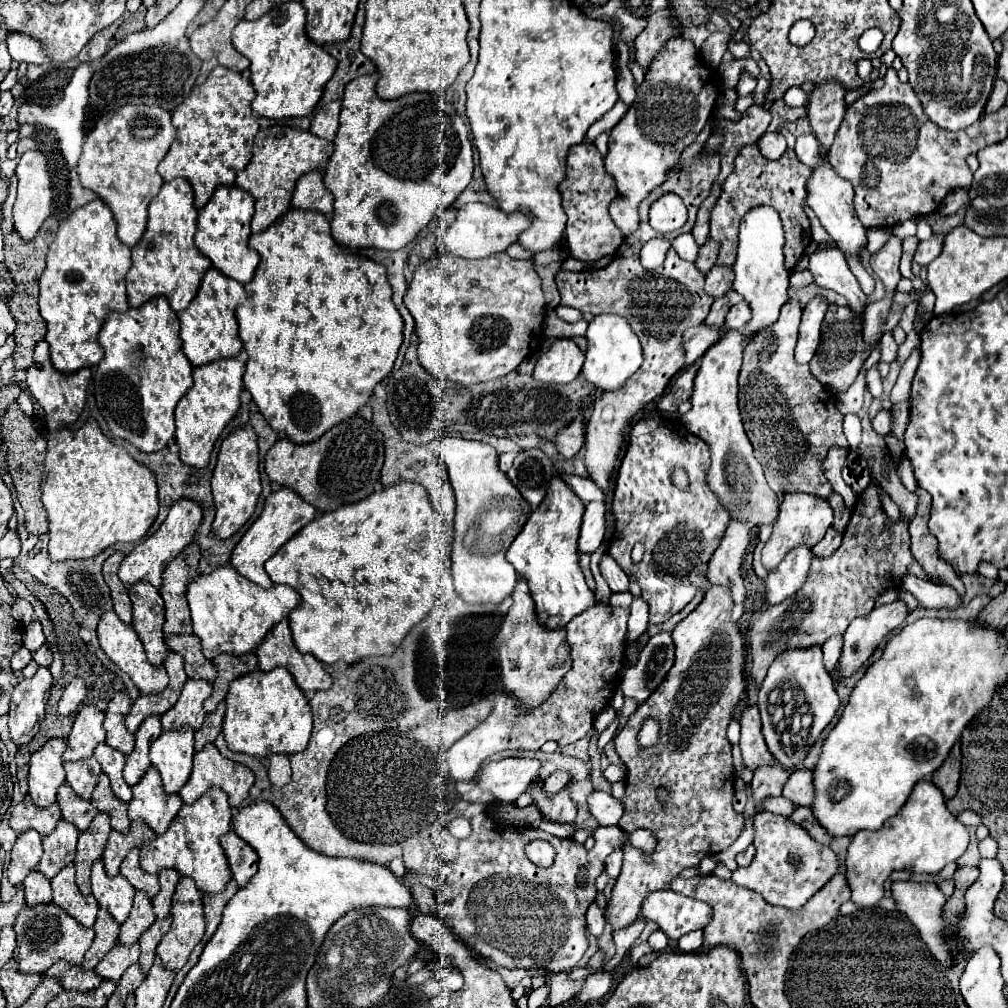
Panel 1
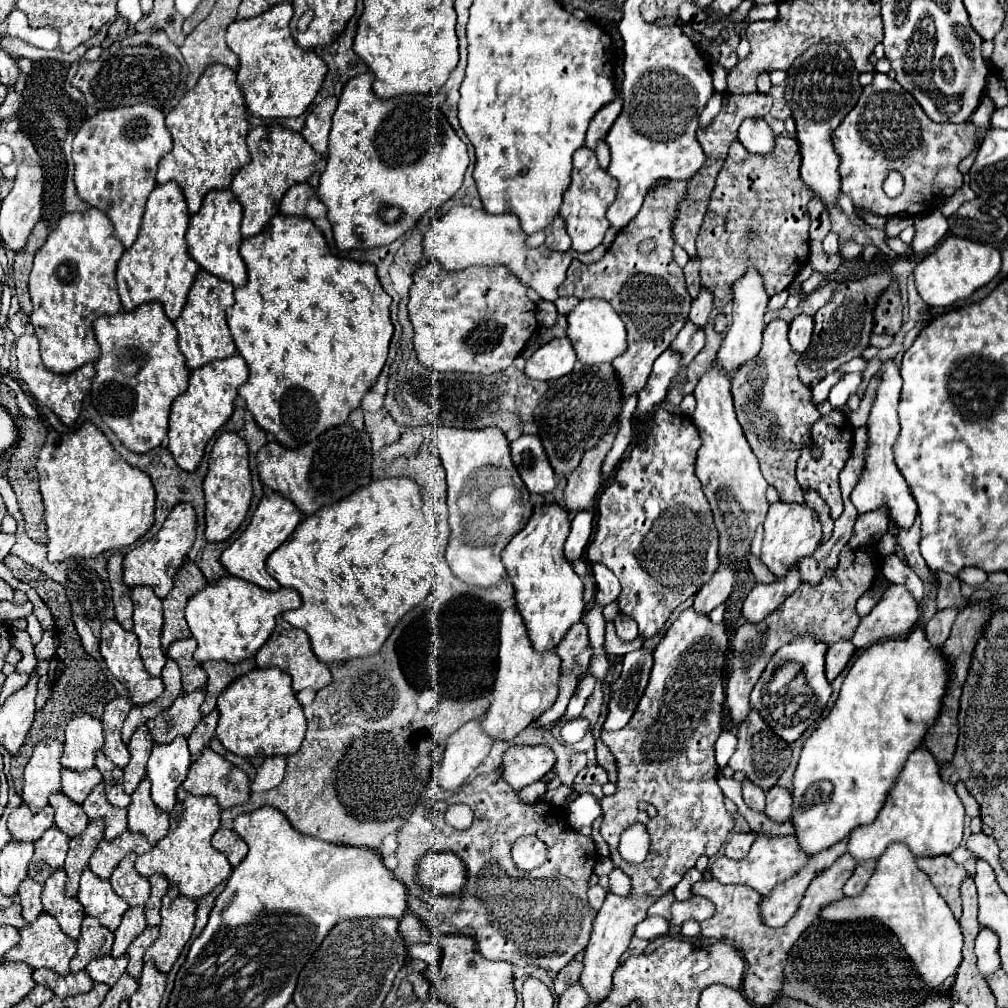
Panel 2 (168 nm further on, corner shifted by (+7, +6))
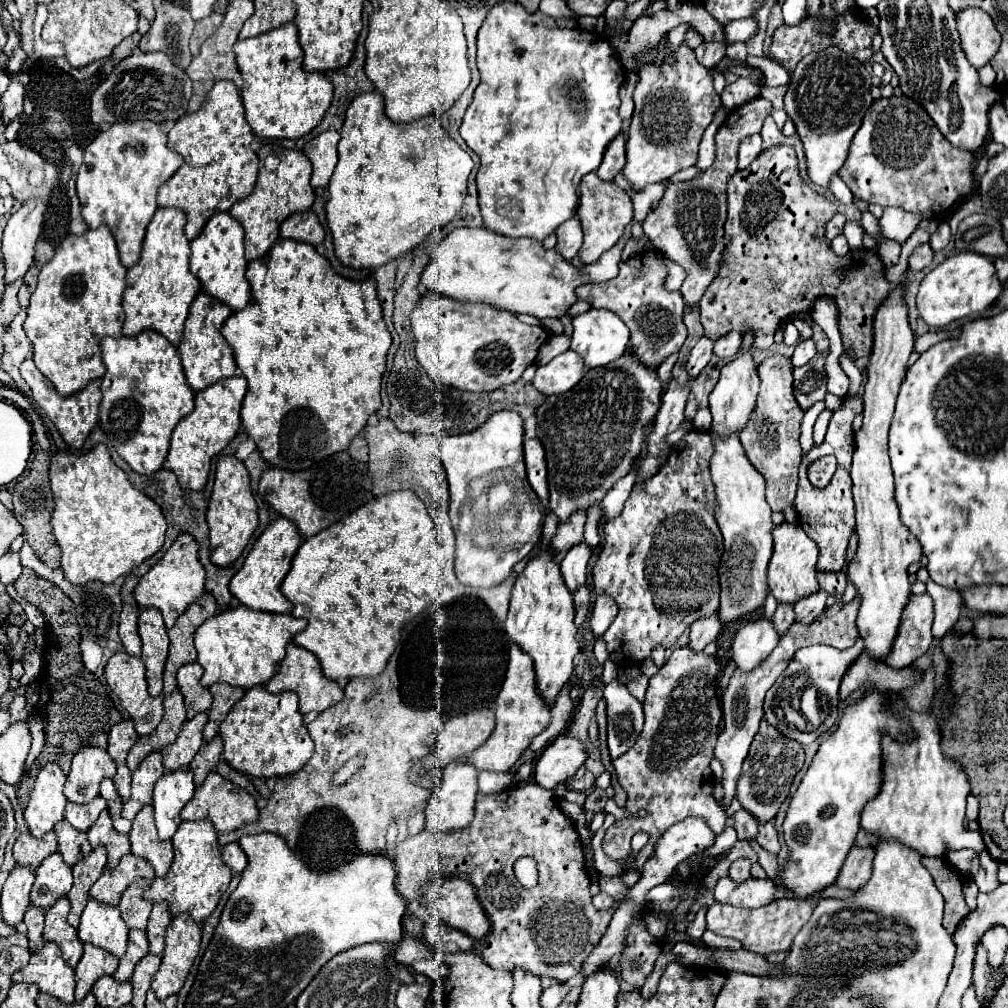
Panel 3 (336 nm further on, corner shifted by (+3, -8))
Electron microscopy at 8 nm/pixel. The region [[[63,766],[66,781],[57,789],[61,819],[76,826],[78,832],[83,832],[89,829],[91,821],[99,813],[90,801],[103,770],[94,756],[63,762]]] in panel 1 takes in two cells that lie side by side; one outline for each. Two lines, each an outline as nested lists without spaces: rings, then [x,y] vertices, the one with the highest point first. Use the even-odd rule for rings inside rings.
[[[89,757],[81,761],[63,762],[66,781],[74,794],[82,797],[85,801],[91,801],[92,792],[98,785],[99,775],[103,774],[102,767],[95,757]]]
[[[62,784],[57,789],[57,802],[61,810],[61,819],[76,826],[78,832],[89,829],[91,821],[99,813],[90,801],[78,797],[67,784]]]

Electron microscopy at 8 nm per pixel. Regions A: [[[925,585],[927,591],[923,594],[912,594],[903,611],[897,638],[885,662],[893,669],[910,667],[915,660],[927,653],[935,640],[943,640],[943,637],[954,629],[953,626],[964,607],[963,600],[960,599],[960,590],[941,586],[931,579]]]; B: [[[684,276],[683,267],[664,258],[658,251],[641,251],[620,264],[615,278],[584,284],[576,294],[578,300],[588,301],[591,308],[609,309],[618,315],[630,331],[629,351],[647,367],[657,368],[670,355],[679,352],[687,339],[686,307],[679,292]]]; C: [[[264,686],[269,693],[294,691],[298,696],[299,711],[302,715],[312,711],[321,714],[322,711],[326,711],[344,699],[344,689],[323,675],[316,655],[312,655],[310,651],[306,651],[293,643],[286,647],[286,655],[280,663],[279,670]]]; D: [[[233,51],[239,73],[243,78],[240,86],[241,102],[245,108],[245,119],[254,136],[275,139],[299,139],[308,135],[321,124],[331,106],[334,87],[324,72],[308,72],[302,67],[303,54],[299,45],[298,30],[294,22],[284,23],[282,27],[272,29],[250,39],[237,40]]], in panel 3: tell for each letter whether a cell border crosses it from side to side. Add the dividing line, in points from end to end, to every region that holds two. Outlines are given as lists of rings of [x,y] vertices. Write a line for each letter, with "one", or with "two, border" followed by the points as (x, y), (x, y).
A: two, border (926, 591), (933, 602), (931, 632), (934, 640)
B: two, border (667, 259), (664, 262), (665, 275), (662, 286), (669, 291), (678, 291)
C: one
D: one

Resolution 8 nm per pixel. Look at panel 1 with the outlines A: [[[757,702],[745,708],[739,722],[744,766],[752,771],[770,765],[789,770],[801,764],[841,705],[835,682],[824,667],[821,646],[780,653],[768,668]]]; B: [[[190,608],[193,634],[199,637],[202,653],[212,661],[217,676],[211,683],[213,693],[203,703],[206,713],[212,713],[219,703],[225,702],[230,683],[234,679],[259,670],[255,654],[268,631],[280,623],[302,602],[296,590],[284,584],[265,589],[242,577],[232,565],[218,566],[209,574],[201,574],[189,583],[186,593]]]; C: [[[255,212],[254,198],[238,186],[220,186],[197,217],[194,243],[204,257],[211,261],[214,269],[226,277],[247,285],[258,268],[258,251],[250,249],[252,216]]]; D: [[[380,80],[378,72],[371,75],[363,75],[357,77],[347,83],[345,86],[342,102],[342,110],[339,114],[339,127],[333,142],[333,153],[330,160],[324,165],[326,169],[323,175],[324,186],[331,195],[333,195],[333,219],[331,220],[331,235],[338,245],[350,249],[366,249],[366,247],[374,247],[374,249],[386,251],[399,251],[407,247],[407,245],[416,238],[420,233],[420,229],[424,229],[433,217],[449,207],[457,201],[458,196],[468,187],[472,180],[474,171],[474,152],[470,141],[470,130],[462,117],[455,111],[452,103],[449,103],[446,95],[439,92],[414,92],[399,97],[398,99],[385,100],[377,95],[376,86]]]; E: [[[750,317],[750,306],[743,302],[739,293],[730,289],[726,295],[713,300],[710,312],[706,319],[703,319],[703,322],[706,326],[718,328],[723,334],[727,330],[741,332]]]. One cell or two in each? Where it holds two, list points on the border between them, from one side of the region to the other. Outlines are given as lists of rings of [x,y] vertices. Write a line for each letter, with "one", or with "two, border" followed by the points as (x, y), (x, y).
A: two, border (757, 705), (761, 734), (767, 749), (781, 766)
B: two, border (254, 652), (246, 652), (244, 654), (221, 653), (211, 660)
C: one
D: one
E: two, border (742, 302), (737, 302), (725, 315), (724, 325), (726, 330)

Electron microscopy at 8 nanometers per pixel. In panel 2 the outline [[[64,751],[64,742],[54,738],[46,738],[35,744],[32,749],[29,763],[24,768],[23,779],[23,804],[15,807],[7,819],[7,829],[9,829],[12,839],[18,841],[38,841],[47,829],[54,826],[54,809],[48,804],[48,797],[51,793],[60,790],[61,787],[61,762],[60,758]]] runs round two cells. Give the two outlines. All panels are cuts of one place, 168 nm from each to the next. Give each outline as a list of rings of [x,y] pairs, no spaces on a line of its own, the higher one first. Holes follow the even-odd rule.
[[[46,738],[35,744],[29,763],[24,768],[23,804],[31,813],[39,813],[48,804],[51,793],[61,787],[61,762],[64,742]]]
[[[25,804],[15,807],[7,819],[7,829],[9,829],[12,839],[18,841],[38,841],[47,829],[54,826],[54,809],[47,804],[39,813],[31,813]]]

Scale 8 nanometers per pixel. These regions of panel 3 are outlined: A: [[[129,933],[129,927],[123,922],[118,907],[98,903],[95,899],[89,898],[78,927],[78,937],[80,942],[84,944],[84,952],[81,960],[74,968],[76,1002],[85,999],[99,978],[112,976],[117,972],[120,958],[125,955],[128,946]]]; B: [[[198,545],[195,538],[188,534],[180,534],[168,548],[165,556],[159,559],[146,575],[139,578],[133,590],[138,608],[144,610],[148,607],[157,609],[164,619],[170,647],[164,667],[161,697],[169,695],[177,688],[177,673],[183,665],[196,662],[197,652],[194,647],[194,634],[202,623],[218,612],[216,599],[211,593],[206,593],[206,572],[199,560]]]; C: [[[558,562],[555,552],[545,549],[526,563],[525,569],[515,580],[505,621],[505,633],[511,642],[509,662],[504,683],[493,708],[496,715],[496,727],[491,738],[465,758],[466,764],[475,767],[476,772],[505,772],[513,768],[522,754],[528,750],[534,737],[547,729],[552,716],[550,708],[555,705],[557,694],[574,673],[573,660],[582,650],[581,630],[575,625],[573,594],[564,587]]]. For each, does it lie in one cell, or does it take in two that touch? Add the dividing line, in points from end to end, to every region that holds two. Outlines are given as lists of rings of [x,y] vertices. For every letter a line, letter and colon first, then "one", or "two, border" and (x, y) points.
A: two, border (84, 944), (89, 943), (98, 946), (119, 958)
B: two, border (205, 591), (196, 602), (192, 603), (177, 618), (168, 630)
C: two, border (511, 644), (517, 645), (531, 659), (536, 692), (549, 708)

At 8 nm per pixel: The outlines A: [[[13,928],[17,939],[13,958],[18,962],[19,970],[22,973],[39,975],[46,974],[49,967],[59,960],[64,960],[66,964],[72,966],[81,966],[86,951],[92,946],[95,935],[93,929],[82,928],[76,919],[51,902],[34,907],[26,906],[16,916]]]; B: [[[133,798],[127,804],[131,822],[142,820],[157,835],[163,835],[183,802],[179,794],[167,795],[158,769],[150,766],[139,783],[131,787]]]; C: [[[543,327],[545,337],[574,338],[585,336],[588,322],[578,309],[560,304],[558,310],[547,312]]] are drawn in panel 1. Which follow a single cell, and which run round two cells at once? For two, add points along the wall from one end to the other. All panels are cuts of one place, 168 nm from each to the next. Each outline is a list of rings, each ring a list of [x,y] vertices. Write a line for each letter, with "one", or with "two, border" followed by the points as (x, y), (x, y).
A: one
B: one
C: two, border (558, 310), (557, 314), (568, 322), (575, 322), (583, 318)

